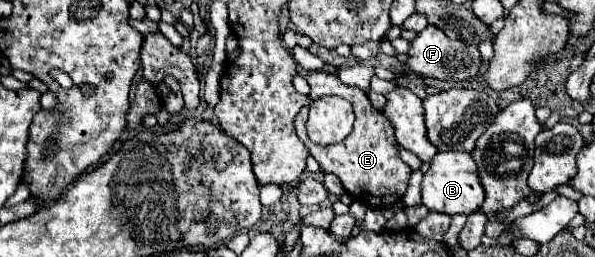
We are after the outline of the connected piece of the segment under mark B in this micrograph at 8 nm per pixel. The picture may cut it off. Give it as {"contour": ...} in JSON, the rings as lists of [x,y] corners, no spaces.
{"contour":[[[455,150],[437,153],[429,165],[429,171],[423,175],[421,195],[423,195],[423,205],[437,213],[471,215],[479,211],[485,201],[485,189],[481,185],[477,163],[473,161],[471,153]]]}

